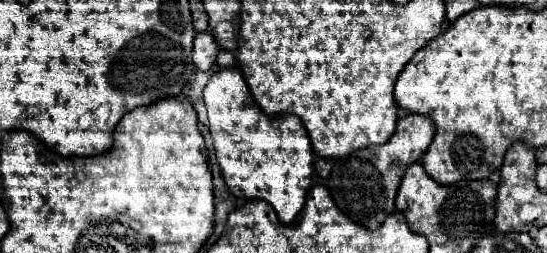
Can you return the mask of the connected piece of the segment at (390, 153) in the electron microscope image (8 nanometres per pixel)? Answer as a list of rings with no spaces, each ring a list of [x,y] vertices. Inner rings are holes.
[[[408,114],[402,120],[398,120],[396,132],[386,144],[370,146],[370,148],[352,152],[350,156],[334,160],[334,168],[326,184],[334,204],[356,224],[376,230],[386,220],[386,216],[394,212],[394,198],[396,198],[400,180],[410,164],[422,160],[424,152],[428,150],[434,138],[434,132],[436,128],[430,118]]]

